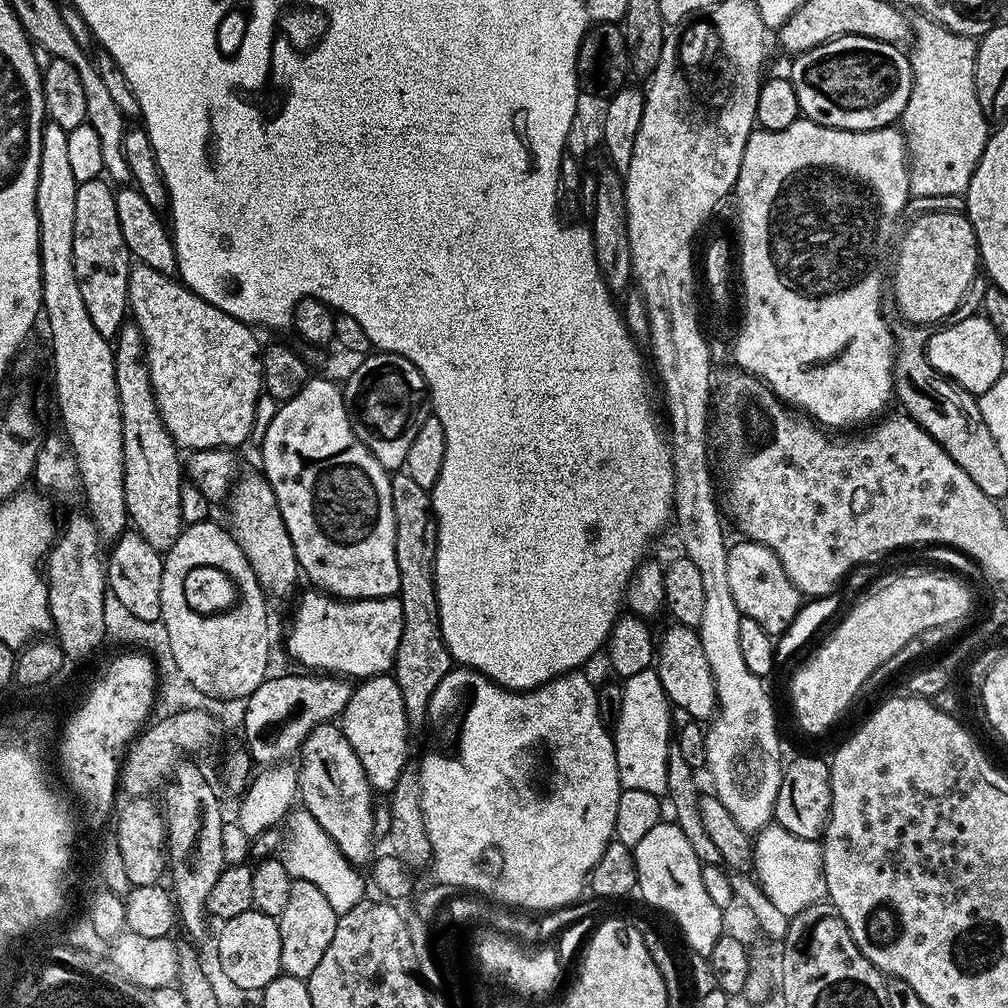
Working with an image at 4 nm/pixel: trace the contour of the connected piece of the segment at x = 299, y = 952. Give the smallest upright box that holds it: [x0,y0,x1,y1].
[278,880,337,980]

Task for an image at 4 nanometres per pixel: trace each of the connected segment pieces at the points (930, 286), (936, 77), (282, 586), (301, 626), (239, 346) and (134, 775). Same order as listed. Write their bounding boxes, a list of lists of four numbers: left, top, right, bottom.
[[895,210,980,325],[902,18,990,196],[226,471,302,601],[288,590,402,681],[128,263,265,450],[120,707,220,798]]

